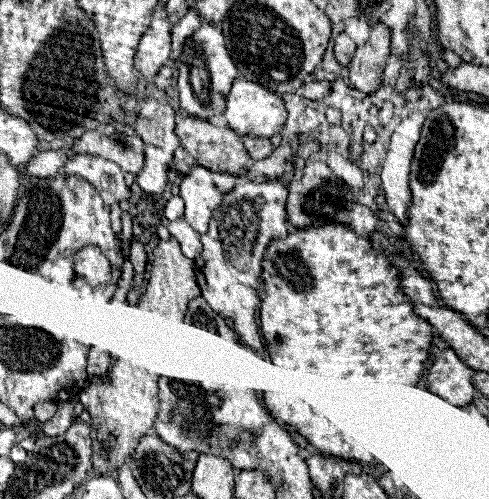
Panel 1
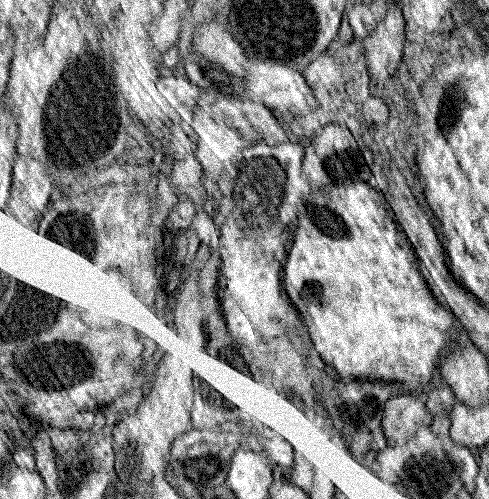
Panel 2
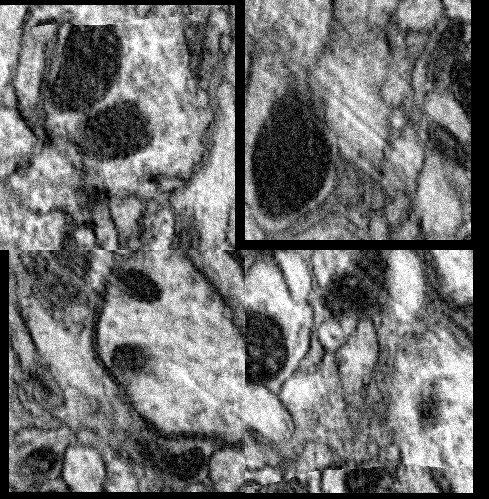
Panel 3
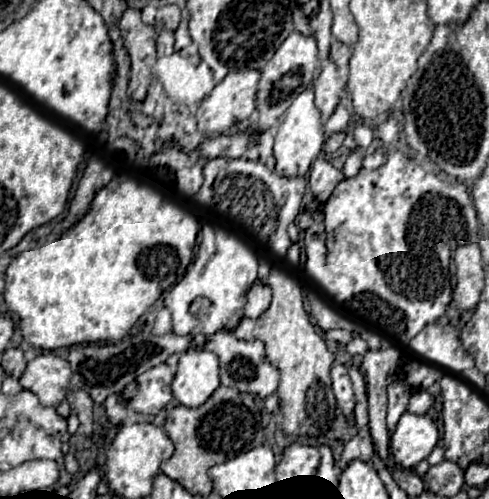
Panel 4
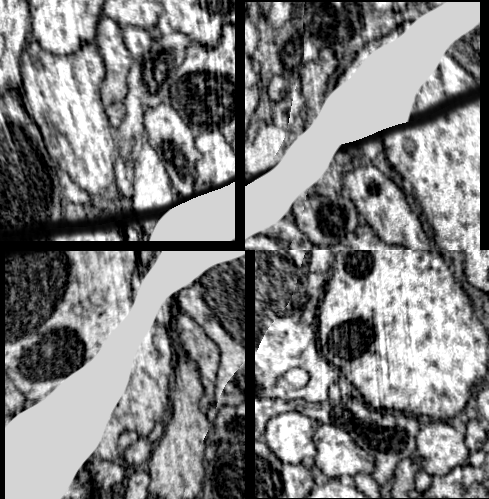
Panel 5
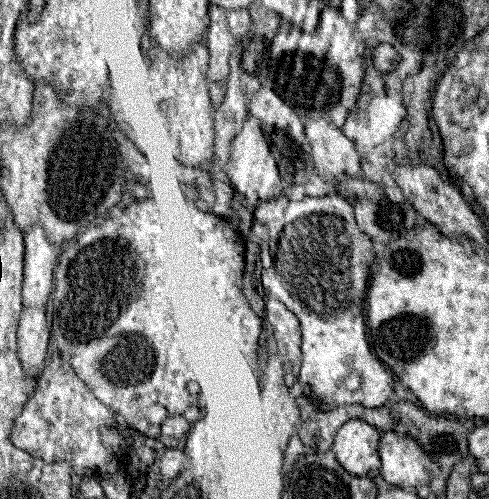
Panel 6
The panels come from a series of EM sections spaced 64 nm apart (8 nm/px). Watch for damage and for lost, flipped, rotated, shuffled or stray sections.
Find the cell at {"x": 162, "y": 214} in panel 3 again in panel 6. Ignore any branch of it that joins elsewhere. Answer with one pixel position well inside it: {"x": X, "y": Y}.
{"x": 172, "y": 462}

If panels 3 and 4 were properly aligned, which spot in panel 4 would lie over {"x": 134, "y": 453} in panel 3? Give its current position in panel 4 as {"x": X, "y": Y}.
{"x": 147, "y": 360}

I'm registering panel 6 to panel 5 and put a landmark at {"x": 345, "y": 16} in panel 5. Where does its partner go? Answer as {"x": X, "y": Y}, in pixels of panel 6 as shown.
{"x": 447, "y": 24}

